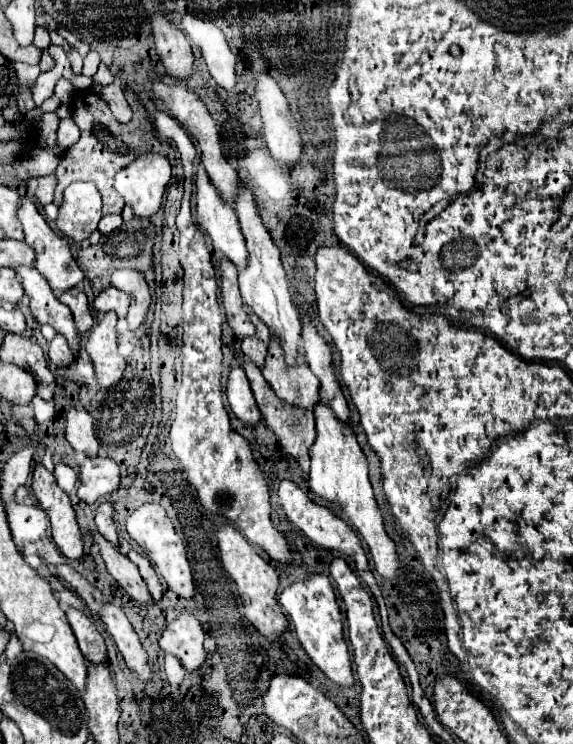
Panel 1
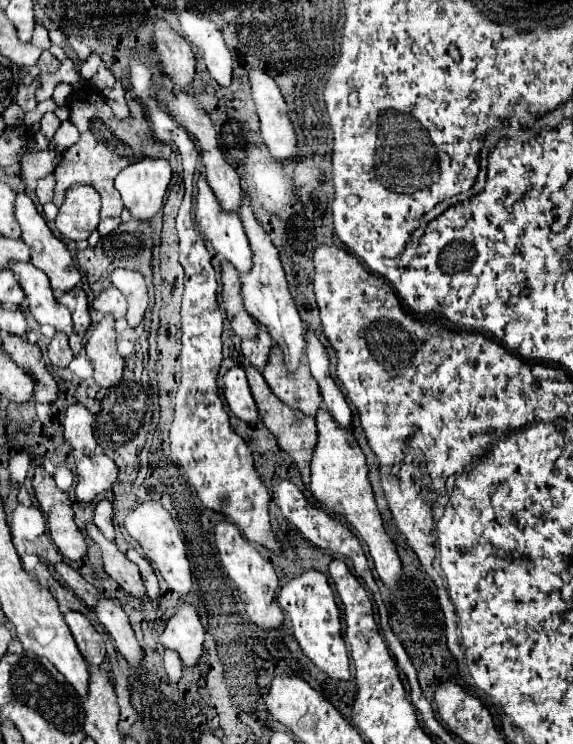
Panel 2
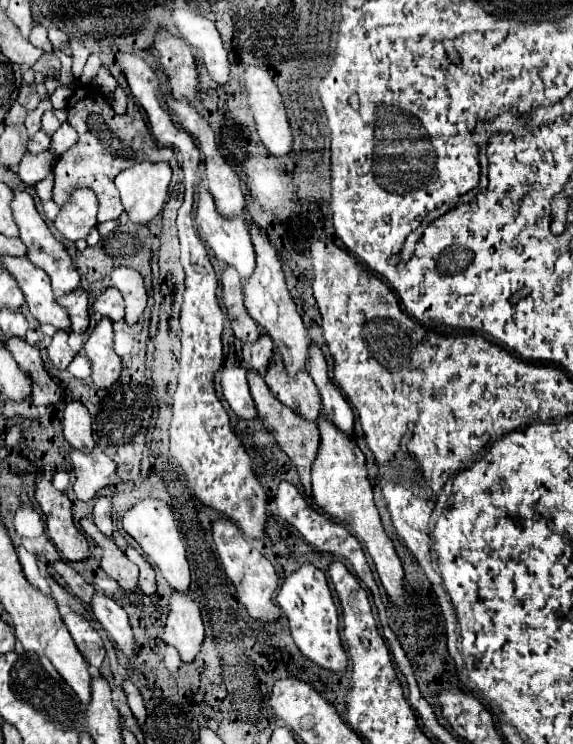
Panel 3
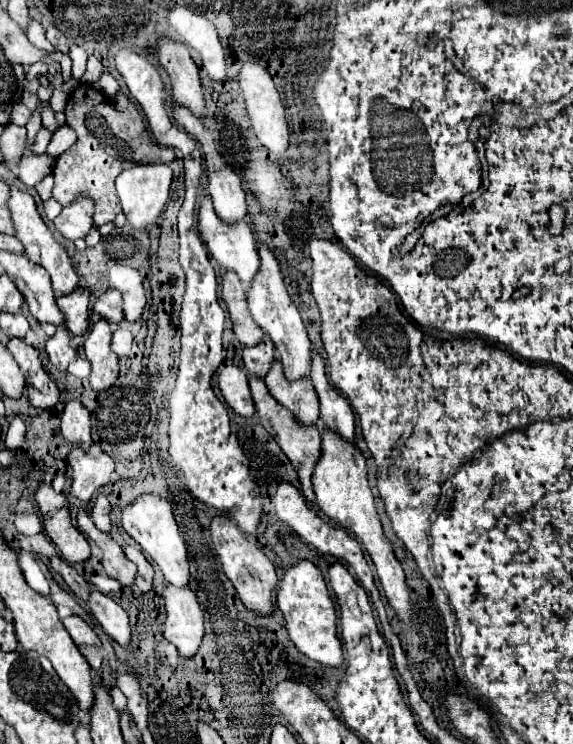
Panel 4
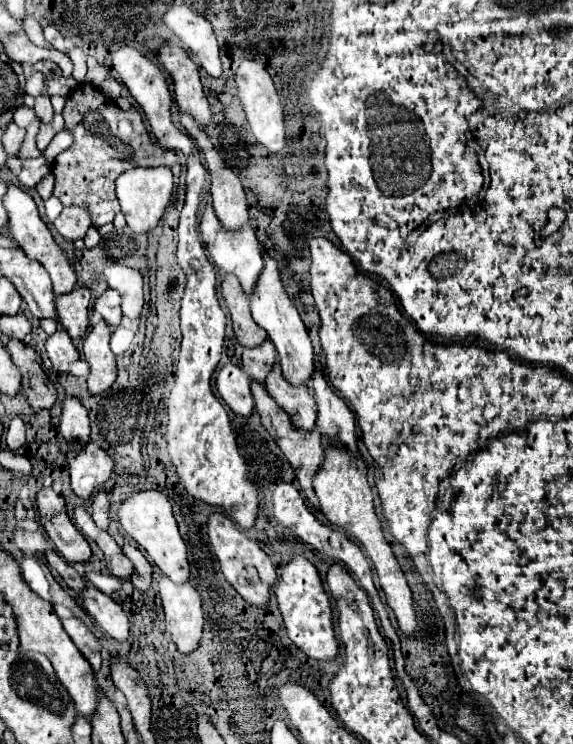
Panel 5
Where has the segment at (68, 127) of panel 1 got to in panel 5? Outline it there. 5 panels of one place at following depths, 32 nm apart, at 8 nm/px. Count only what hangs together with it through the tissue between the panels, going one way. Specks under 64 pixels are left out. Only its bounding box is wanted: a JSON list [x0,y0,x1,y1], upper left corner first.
[44,130,74,160]

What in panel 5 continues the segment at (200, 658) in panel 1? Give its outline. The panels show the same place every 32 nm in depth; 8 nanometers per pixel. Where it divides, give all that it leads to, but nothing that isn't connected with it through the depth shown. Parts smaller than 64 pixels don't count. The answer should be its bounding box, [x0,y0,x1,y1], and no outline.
[160,576,204,654]

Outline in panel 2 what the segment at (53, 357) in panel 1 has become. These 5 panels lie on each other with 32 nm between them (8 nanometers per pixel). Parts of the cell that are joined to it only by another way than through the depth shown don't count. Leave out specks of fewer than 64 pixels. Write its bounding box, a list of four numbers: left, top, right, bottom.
[48,332,74,368]

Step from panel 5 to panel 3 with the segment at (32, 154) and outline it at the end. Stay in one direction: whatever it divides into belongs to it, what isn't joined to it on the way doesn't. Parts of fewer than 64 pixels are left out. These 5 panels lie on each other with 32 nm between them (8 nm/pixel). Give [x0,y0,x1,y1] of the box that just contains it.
[25,100,53,136]

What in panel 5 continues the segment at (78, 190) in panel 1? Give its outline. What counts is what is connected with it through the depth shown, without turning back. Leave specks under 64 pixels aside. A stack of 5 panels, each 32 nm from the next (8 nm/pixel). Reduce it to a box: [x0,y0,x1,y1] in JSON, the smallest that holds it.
[54,206,92,240]

